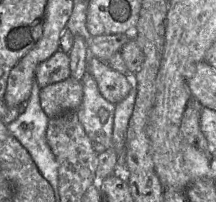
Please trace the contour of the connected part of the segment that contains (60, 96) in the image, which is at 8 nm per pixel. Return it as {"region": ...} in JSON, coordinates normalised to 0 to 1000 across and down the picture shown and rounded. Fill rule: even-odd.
{"region":[[[315,386],[185,441],[185,515],[227,584],[347,554],[384,495],[375,396]]]}

